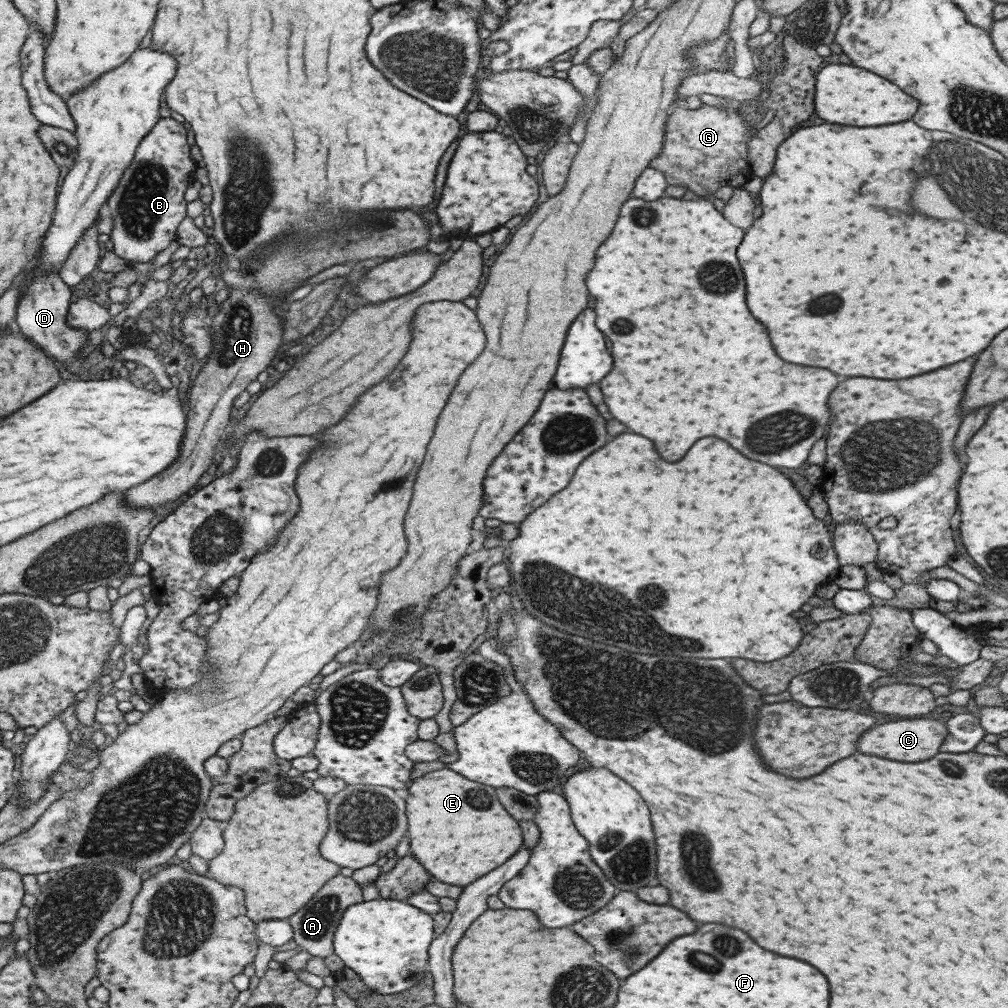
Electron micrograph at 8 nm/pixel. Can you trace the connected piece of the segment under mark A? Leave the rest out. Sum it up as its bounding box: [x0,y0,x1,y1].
[286,875,361,958]

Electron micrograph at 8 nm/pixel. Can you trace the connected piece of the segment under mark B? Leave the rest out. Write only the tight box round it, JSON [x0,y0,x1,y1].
[106,118,195,268]

